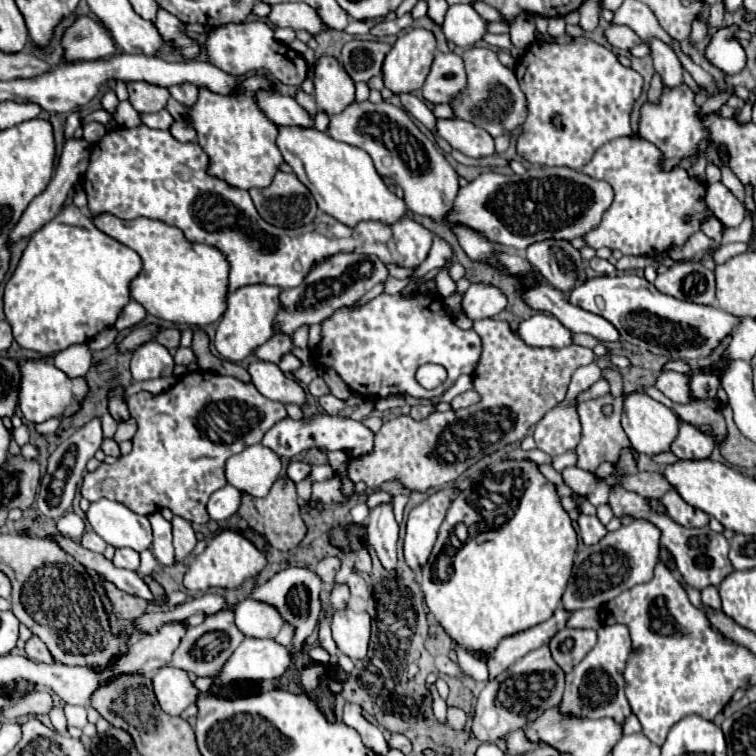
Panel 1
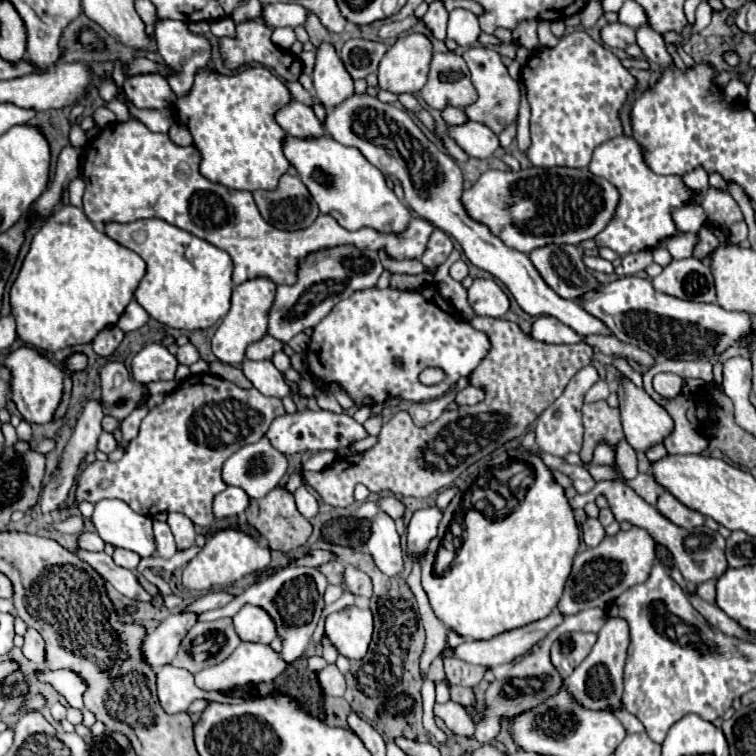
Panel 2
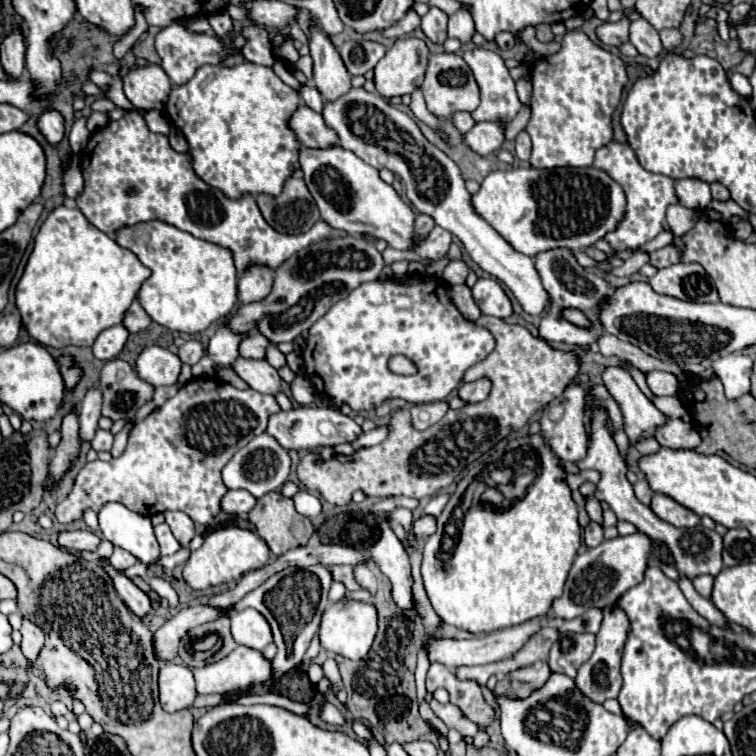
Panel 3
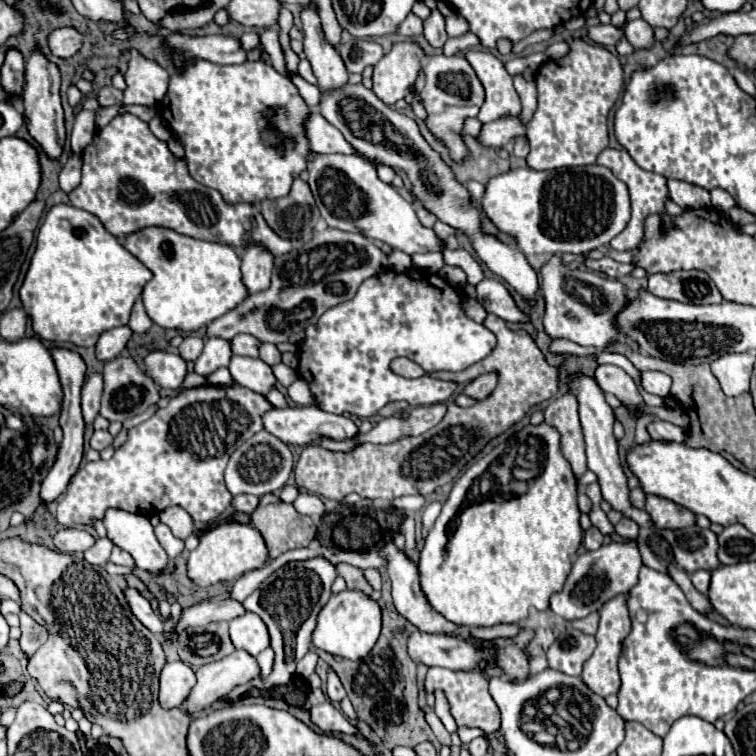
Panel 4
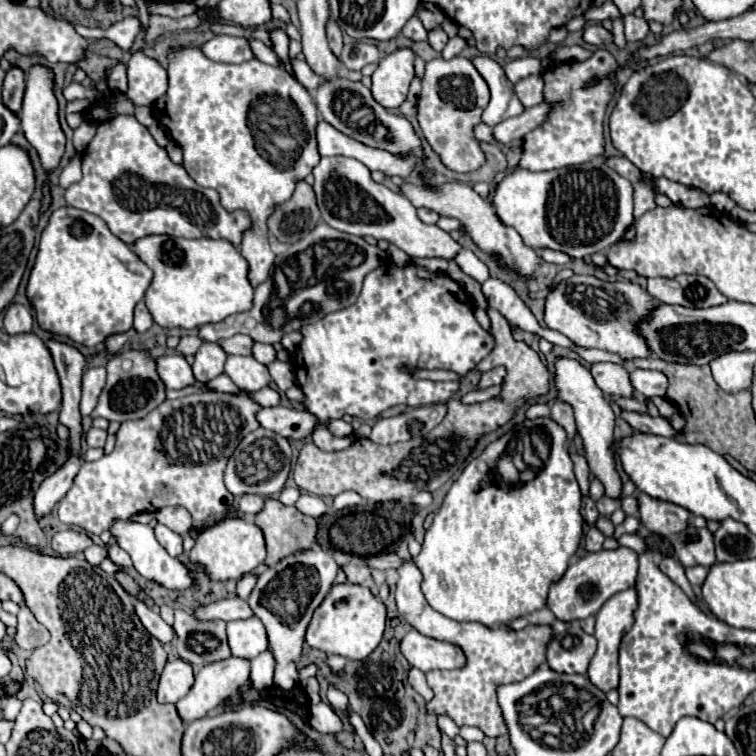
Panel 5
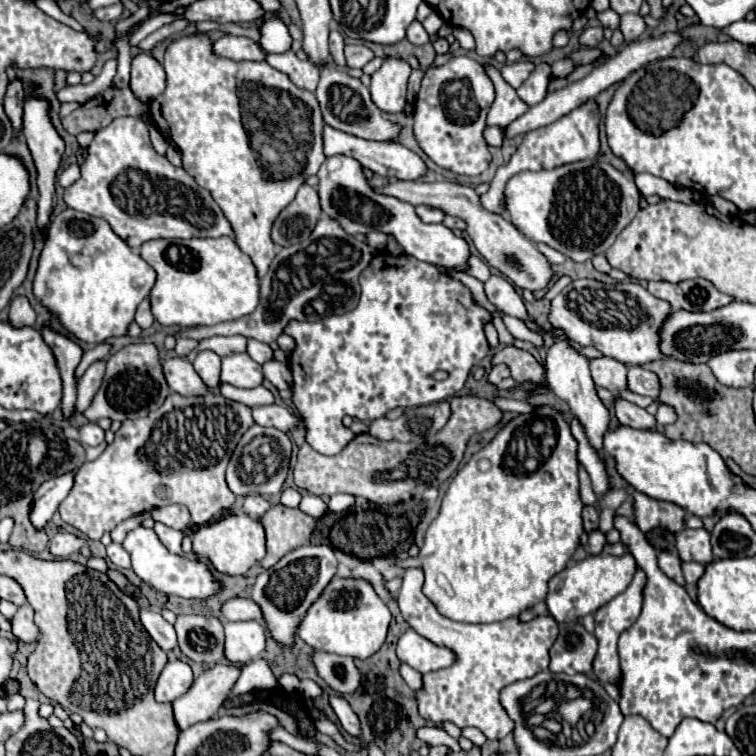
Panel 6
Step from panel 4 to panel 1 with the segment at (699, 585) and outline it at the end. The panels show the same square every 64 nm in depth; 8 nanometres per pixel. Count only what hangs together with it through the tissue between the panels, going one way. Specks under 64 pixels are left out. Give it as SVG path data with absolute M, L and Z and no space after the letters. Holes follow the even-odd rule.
M704 588L702 592L702 600L706 606L714 608L714 610L722 610L720 608L720 596L718 596L718 588Z

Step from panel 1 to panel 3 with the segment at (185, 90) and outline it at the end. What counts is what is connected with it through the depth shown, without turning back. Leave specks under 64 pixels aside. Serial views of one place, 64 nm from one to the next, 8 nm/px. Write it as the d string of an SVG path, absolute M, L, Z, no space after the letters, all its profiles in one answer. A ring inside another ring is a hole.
M172 22L170 26L162 28L156 34L156 50L158 50L158 56L162 60L160 66L164 68L164 72L168 74L168 78L172 80L174 86L186 84L200 66L204 66L204 64L218 64L224 56L234 54L232 44L224 46L224 44L220 44L220 40L216 36L194 34L194 32L186 30L186 26L180 24L180 22Z

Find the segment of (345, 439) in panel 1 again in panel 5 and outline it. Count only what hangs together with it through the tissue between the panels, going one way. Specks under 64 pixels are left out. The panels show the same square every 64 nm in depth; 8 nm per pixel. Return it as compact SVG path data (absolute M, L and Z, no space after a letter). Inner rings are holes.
M274 406L274 408L264 408L256 414L260 420L260 426L266 430L272 430L288 440L304 440L312 436L318 418L310 414L308 410L296 410L296 408L286 408L286 406ZM328 420L326 426L328 426L328 430L330 430L334 436L350 436L350 434L354 432L352 424L348 424L348 422L344 422L344 420Z

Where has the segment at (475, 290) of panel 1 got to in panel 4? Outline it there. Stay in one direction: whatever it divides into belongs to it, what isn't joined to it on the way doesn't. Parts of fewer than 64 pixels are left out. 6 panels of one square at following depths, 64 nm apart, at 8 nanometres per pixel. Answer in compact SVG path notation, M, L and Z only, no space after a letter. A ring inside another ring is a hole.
M486 278L480 284L476 284L476 296L478 296L478 302L484 306L486 312L496 314L502 320L528 322L528 316L522 310L518 310L514 298L506 290L506 286L498 280Z

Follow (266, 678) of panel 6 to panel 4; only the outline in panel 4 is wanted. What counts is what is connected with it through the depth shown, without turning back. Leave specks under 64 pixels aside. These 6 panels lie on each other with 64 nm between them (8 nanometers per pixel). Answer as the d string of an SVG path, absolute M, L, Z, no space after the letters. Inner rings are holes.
M268 646L264 652L260 652L260 654L256 656L256 660L258 660L258 664L260 664L262 678L266 678L266 676L268 676L268 672L272 670L272 662L274 662L274 650Z

